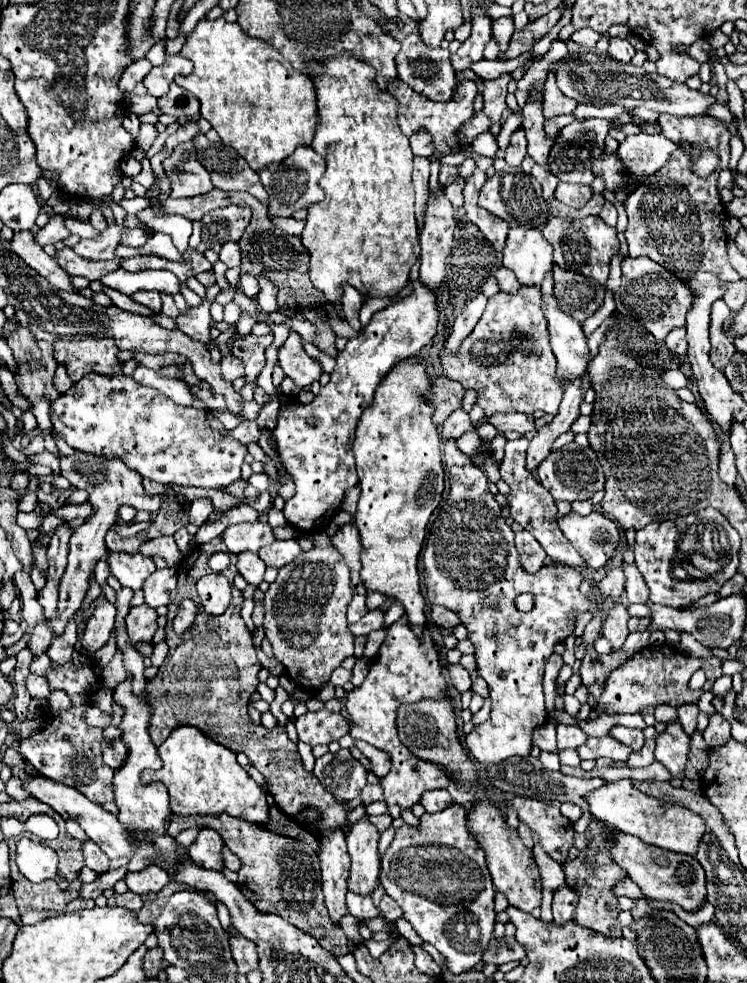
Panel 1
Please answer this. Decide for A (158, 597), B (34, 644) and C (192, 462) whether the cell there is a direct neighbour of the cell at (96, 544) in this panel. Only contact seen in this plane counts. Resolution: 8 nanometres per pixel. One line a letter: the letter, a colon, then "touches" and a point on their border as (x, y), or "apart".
A: apart
B: touches (48, 628)
C: touches (109, 459)

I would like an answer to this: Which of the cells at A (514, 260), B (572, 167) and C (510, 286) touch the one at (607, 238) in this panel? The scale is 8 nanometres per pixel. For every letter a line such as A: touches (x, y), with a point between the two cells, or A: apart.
A: touches (550, 244)
B: apart
C: apart

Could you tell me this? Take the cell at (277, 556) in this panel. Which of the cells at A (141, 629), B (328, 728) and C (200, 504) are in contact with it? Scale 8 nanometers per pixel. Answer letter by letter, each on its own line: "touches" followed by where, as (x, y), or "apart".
A: apart
B: apart
C: apart

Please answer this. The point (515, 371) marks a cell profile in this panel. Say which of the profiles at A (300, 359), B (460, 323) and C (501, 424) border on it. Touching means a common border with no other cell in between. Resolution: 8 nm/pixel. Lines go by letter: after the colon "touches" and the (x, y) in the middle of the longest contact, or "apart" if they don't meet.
A: apart
B: touches (469, 332)
C: touches (512, 411)

